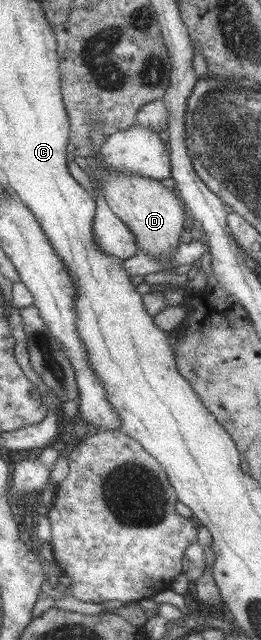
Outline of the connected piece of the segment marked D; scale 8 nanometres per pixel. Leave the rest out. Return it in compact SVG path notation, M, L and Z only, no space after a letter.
M107 169L103 172L105 198L115 214L132 230L139 249L156 259L173 259L182 245L184 223L189 214L175 186L170 182L142 175L124 175Z

